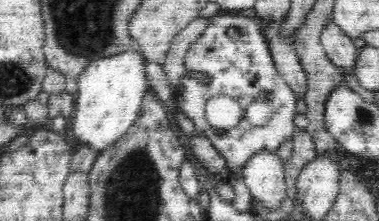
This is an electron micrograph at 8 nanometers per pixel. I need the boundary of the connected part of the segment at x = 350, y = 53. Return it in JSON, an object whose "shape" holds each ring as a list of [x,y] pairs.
{"shape":[[[330,17],[330,21],[328,21],[328,25],[322,29],[321,44],[323,45],[324,51],[326,52],[328,59],[343,73],[354,72],[354,63],[356,63],[356,55],[358,55],[359,48],[354,46],[352,40],[353,38],[348,37],[333,22],[332,17]]]}

